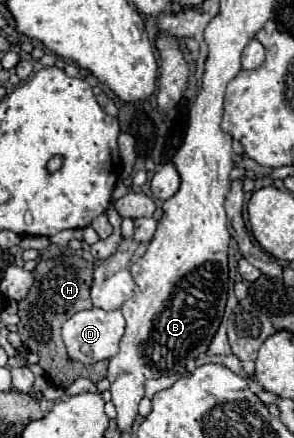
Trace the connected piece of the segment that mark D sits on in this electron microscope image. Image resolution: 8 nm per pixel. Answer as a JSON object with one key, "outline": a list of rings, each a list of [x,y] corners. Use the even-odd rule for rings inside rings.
{"outline":[[[90,308],[74,314],[64,326],[62,326],[62,338],[68,350],[68,356],[72,360],[78,360],[82,364],[96,364],[100,360],[110,360],[118,352],[118,342],[124,334],[124,316],[120,310],[100,310],[100,308]]]}

